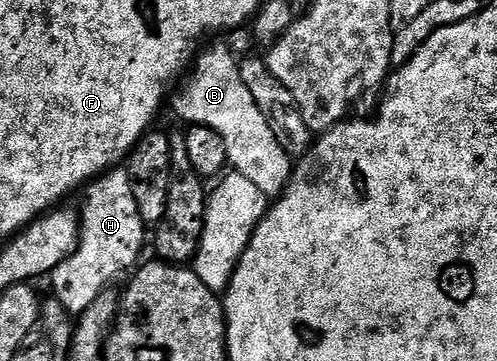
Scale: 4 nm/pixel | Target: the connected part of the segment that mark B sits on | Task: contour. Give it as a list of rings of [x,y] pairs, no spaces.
[[[213,47],[210,51],[204,51],[196,56],[184,80],[185,88],[174,99],[172,96],[171,107],[173,103],[174,113],[185,122],[185,125],[215,129],[215,133],[223,137],[223,145],[227,145],[229,167],[236,174],[247,177],[247,181],[253,182],[259,188],[259,193],[263,193],[266,197],[280,197],[295,174],[294,160],[285,152],[283,145],[275,141],[275,133],[271,133],[271,125],[267,125],[267,117],[263,117],[259,105],[255,105],[255,97],[251,97],[251,89],[247,89],[247,85],[243,82],[239,59],[236,59],[225,47]]]

